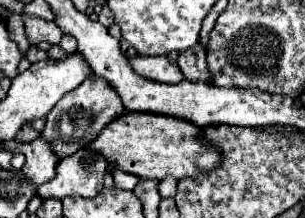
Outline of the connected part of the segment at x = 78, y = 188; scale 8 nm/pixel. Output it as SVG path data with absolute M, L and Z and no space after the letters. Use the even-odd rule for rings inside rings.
M80 149L74 155L64 157L56 167L56 177L38 187L42 199L64 199L68 195L96 197L104 187L102 177L106 171L106 159L92 151Z

